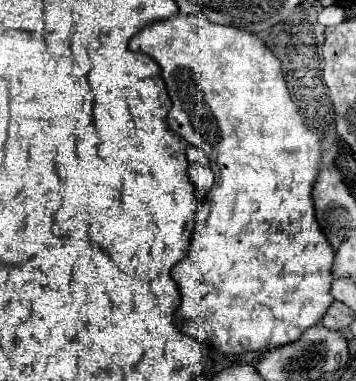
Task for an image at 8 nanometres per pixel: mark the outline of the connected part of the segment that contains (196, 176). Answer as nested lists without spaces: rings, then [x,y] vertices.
[[[191,164],[191,168],[189,168],[189,174],[191,174],[191,180],[193,180],[195,188],[197,188],[197,194],[199,194],[197,198],[199,198],[199,200],[203,200],[203,198],[205,198],[205,194],[211,190],[213,182],[215,182],[215,176],[213,176],[211,168],[207,168],[207,166],[197,166],[197,164]]]

